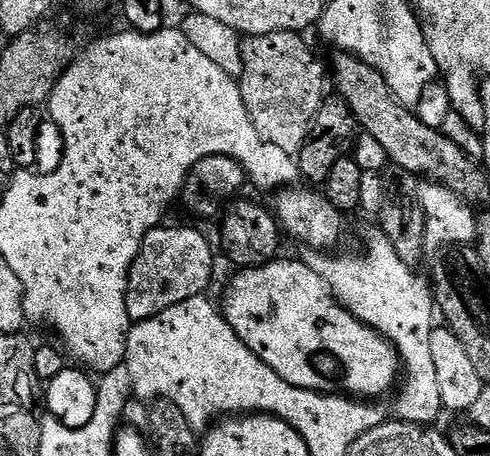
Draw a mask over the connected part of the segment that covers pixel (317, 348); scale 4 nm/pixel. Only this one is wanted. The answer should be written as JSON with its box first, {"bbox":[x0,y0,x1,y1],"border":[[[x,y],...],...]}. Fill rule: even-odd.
{"bbox":[223,259,403,399],"border":[[[278,259],[254,269],[237,271],[225,293],[223,312],[235,335],[243,339],[246,347],[257,356],[258,362],[264,368],[275,371],[275,375],[287,379],[289,385],[316,393],[381,399],[393,384],[398,384],[403,366],[392,343],[362,323],[350,309],[346,309],[333,296],[324,279],[304,260]]]}

